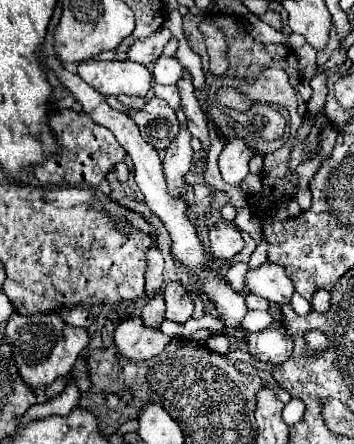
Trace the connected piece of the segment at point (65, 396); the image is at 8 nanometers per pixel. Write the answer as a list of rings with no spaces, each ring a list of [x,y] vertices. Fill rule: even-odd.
[[[73,380],[73,382],[67,384],[67,388],[63,390],[63,394],[59,394],[57,398],[45,402],[45,404],[31,406],[31,410],[27,410],[25,418],[21,420],[19,428],[23,428],[25,424],[29,424],[31,420],[45,418],[45,416],[53,416],[53,414],[67,416],[73,410],[73,406],[77,404],[77,400],[79,400],[79,384],[77,384],[77,380]]]

